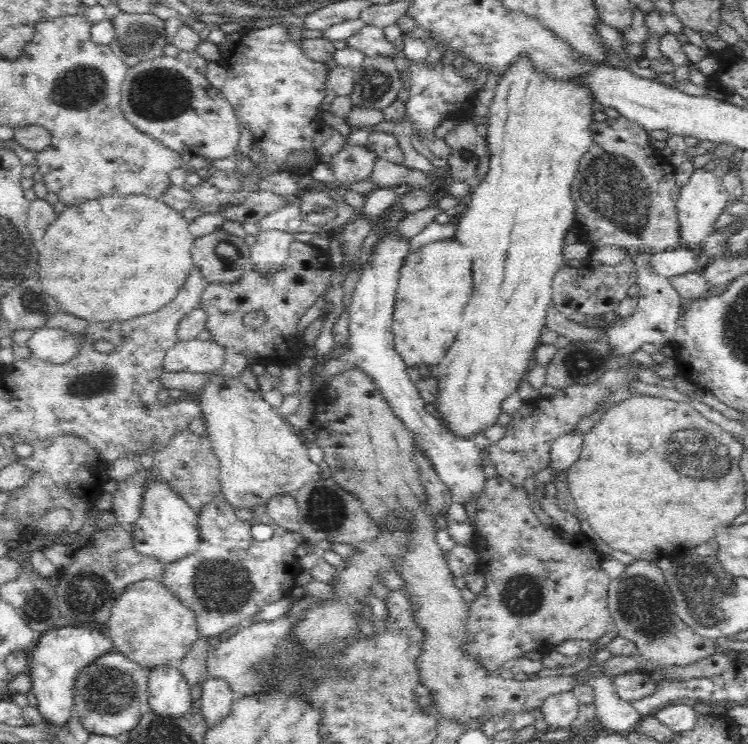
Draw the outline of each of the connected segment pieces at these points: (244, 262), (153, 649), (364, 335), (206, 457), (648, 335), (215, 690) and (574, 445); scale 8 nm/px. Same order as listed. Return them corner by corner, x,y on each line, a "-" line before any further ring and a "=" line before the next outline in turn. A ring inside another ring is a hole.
224,229
196,237
192,258
209,283
231,283
247,270
251,256
248,244
=
151,579
132,584
117,596
106,626
115,651
137,663
145,672
152,668
171,667
175,661
181,661
192,650
199,636
195,612
184,606
163,582
=
396,202
385,214
381,230
385,237
378,237
379,241
374,254
368,258
362,269
359,281
356,283
351,305
348,308
350,315
348,350
344,350
338,358
330,359
323,366
324,378
330,379
346,372
348,368
359,368
365,372
379,389
379,393
387,400
392,410
400,420
413,432
415,444
432,461
434,470
444,481
452,493
452,502
476,502
485,492
485,476
480,452
472,439
464,439
448,431
440,419
436,419
426,411
424,399
420,396
415,383
406,373
407,364
396,352
393,344
393,320
396,293
400,270
410,254
409,239
395,234
399,222
406,216
402,205
=
188,429
172,436
155,454
151,470
153,476
169,484
190,505
192,511
198,514
221,493
219,472
220,461
212,451
212,441
208,439
208,434
199,436
=
642,252
632,256
637,268
636,284
640,287
638,297
638,308
632,317
620,321
614,326
610,326
604,333
607,335
609,347
616,356
626,356
636,352
646,342
650,344
671,345
674,341
677,331
677,322
679,320
680,299
678,291
672,286
672,283
666,277
658,275
650,267
650,258
652,253
=
209,678
202,684
199,705
208,728
216,728
228,716
238,695
223,678
=
570,431
564,436
559,436
551,446
550,465
555,470
554,475
566,473
578,460
584,442
584,435

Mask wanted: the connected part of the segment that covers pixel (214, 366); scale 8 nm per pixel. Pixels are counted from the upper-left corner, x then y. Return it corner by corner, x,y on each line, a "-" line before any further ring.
207,339
178,341
166,352
164,368
168,372
217,372
224,364
224,347

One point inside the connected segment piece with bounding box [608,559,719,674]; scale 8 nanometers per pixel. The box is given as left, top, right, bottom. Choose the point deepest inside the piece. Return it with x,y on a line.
640,603

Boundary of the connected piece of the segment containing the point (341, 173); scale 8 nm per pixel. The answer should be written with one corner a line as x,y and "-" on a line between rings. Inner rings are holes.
348,143
333,155
329,163
336,181
348,187
368,180
377,158
377,154
369,146

